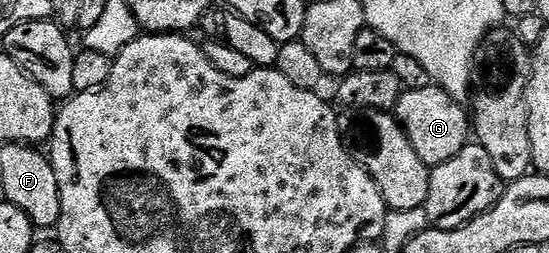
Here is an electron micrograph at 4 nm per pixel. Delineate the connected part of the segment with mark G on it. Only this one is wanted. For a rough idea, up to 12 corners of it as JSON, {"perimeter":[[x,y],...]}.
{"perimeter":[[439,86],[403,89],[392,113],[433,168],[471,141],[467,107]]}

